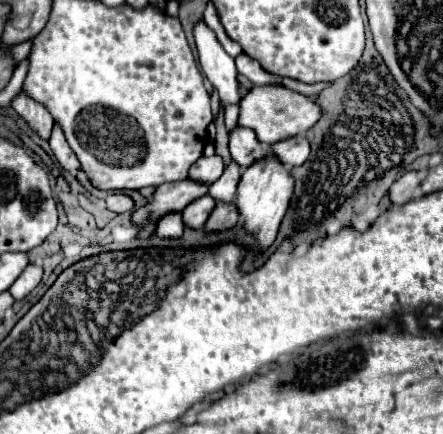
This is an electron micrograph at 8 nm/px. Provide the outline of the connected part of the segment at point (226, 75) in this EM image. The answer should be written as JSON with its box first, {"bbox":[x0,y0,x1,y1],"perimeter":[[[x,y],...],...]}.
{"bbox":[194,20,240,106],"perimeter":[[[198,20],[194,24],[194,40],[196,40],[202,72],[206,74],[210,84],[218,88],[220,104],[224,106],[230,102],[240,102],[238,82],[236,82],[238,72],[236,72],[234,58],[226,54],[214,30],[204,20]]]}

